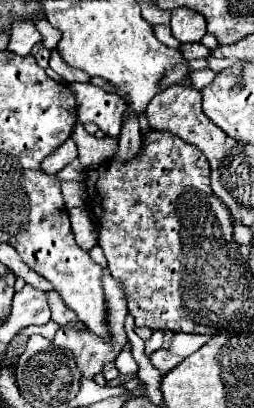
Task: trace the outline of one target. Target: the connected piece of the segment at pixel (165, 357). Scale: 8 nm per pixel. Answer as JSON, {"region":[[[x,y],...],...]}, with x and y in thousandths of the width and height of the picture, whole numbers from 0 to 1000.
{"region":[[[626,855],[626,860],[610,860],[610,865],[587,870],[587,885],[602,890],[602,900],[610,900],[634,919],[657,919],[657,914],[665,914],[681,900],[697,900],[697,890],[713,890],[720,880],[697,875],[697,870],[681,870],[681,865],[665,865],[657,855]]]}

